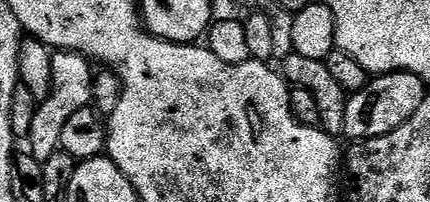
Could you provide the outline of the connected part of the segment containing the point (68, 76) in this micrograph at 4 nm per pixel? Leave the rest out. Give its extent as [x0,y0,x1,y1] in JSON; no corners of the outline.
[25,51,95,162]

